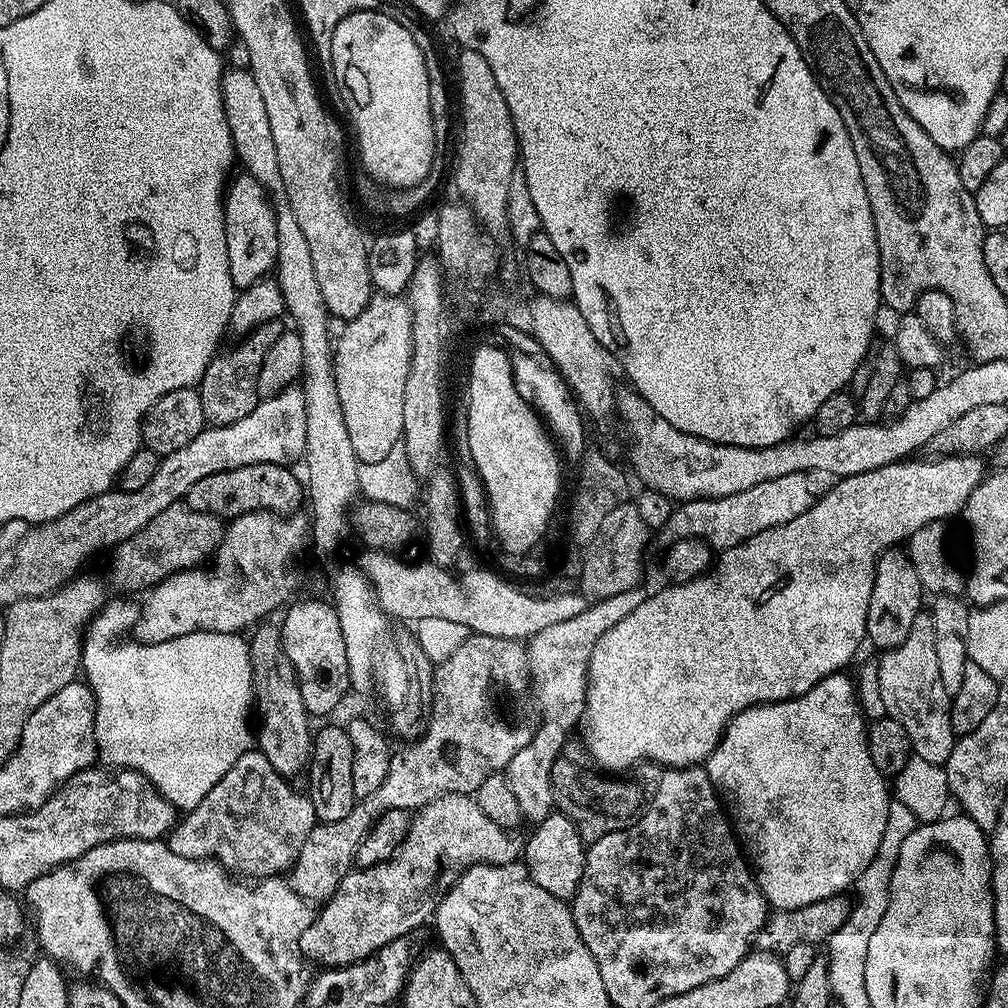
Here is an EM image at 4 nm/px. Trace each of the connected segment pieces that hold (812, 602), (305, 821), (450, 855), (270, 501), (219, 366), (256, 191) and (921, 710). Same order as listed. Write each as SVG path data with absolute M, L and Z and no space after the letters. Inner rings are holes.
M943 454L935 457L937 460L916 460L920 458L909 458L903 462L897 462L895 464L887 464L882 466L878 470L870 470L866 474L854 474L853 476L845 476L837 479L836 484L824 497L817 499L804 514L798 518L794 518L793 521L788 521L784 525L776 525L772 529L762 530L761 533L754 534L753 537L746 541L742 541L738 545L734 545L733 548L727 548L719 553L718 559L715 561L714 567L707 574L699 575L695 579L687 579L685 582L676 582L673 588L664 588L657 596L652 596L649 600L644 601L642 604L635 605L628 612L627 615L623 615L622 619L617 621L612 629L603 636L598 643L594 646L592 651L592 660L588 663L588 679L590 681L588 685L588 694L582 705L582 713L584 712L584 744L588 747L588 752L601 764L599 767L604 770L620 770L616 768L628 768L631 764L636 764L639 760L653 760L656 764L664 764L665 769L670 768L691 768L693 766L700 766L707 761L711 756L712 751L718 747L721 740L724 739L724 731L731 724L732 720L740 712L745 712L748 708L755 708L758 704L777 704L779 700L793 700L798 698L802 694L806 694L810 690L814 690L814 686L818 686L818 682L822 682L826 677L833 676L836 672L844 672L847 669L847 664L851 662L856 656L856 651L860 648L860 643L865 643L868 631L866 630L866 614L870 610L870 594L874 590L874 578L876 577L876 564L879 563L881 556L885 555L895 544L903 545L907 540L918 530L922 530L922 526L927 524L935 524L937 522L947 521L947 516L959 517L963 513L964 507L968 505L968 499L970 494L974 494L974 490L980 484L980 481L984 479L986 475L986 469L984 464L980 461L981 457L976 454L957 454L954 456L946 456Z
M249 750L241 754L238 762L226 770L226 774L198 802L198 806L187 813L188 816L173 827L166 842L182 858L195 860L215 860L217 864L224 865L225 869L245 868L248 872L269 872L276 876L279 872L287 873L292 868L306 842L313 825L317 823L316 811L311 795L291 788L289 781L270 766L270 762L259 750Z
M450 793L430 802L411 817L408 835L396 855L383 864L356 868L345 874L336 892L301 934L301 953L324 964L320 966L343 966L365 960L394 940L405 939L412 934L408 932L433 919L440 867L459 874L474 864L515 864L521 859L526 843L518 833L490 822L471 795ZM352 896L361 896L368 918L352 918Z
M256 464L212 474L189 487L187 507L196 514L211 514L221 518L245 516L251 512L292 514L300 504L300 496L302 500L302 480L292 470L282 464Z
M269 322L249 332L239 341L237 348L229 350L228 354L217 355L212 365L201 378L198 391L202 398L202 410L205 421L209 425L226 427L236 423L251 414L262 397L258 390L258 374L266 362L266 354L270 354L270 346L278 342L278 338L286 331L280 322Z
M241 175L236 181L233 179L226 188L224 237L232 281L237 289L243 290L265 279L275 269L280 235L276 225L276 210L268 189L255 176Z
M921 614L916 617L910 634L902 646L885 651L876 668L876 684L880 687L883 710L905 730L911 751L918 758L943 766L950 758L958 739L950 722L950 697L942 686L938 674L938 654L934 651L934 626L932 617Z

